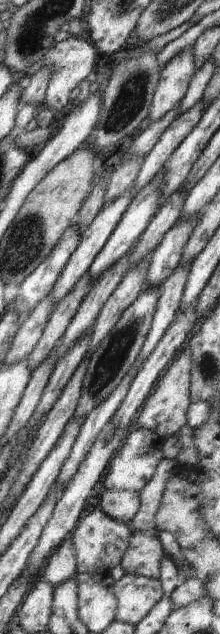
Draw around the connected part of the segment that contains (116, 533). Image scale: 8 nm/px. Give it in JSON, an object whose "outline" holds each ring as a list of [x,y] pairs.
{"outline":[[[96,508],[86,517],[80,518],[78,525],[70,535],[75,551],[77,573],[108,575],[114,567],[120,566],[131,537],[131,523],[125,524],[116,521],[112,517],[108,517],[100,508]]]}

